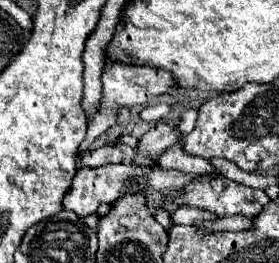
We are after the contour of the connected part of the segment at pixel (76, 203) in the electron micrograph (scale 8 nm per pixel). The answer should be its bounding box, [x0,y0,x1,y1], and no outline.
[64,164,132,218]

